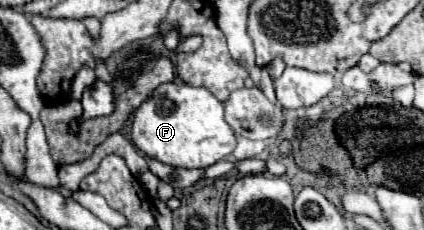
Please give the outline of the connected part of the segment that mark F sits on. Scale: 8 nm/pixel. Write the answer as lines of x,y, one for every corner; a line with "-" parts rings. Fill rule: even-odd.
176,82
160,84
134,112
132,142
146,156
174,168
208,168
228,158
236,146
234,132
224,120
224,104
206,88

